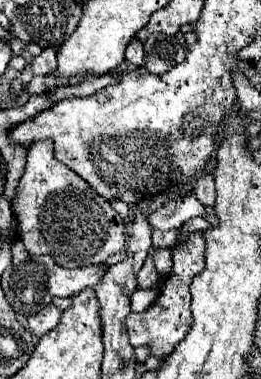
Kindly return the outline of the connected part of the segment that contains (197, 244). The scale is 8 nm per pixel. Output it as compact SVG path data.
M192 232L182 244L178 244L172 250L172 270L158 284L158 296L154 304L144 312L130 312L126 318L126 330L132 346L148 346L150 356L164 358L164 354L170 354L176 348L176 344L186 336L188 328L192 326L188 284L192 276L196 276L204 268L204 248L206 244L202 232Z

